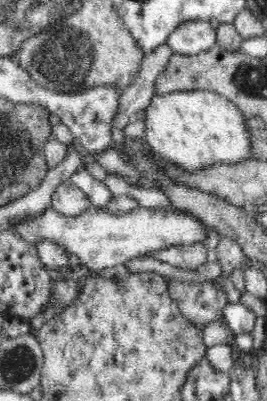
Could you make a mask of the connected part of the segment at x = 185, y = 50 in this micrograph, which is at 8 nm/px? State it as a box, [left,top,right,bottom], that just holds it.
[166,19,216,56]

